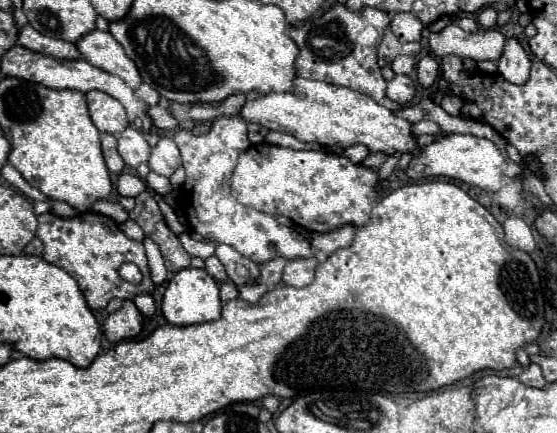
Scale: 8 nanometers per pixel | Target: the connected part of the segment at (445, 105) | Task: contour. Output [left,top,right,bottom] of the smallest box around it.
[441,96,461,116]

